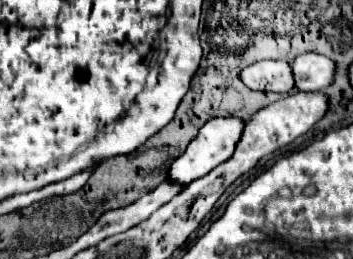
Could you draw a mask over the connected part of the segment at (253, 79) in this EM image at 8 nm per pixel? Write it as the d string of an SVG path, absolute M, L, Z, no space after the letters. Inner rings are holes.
M262 60L240 72L242 82L252 90L262 92L292 92L292 66L282 60Z

